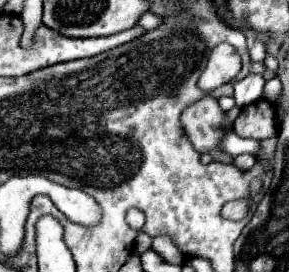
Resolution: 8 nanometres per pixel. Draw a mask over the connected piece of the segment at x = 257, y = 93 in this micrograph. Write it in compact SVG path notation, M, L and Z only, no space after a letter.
M249 73L245 79L237 81L235 83L235 103L237 103L237 107L259 101L263 97L263 89L265 89L263 75Z

